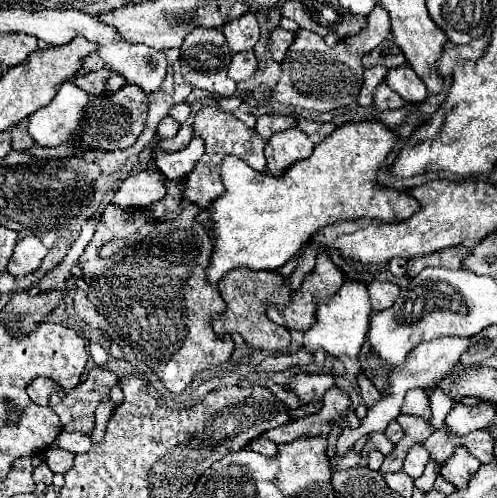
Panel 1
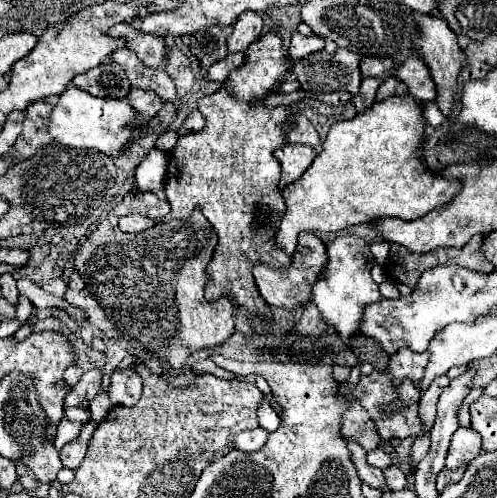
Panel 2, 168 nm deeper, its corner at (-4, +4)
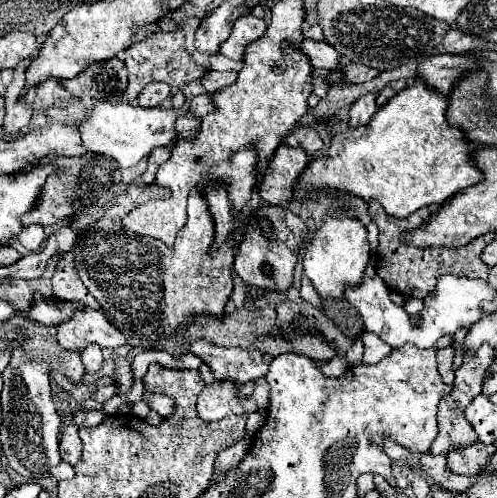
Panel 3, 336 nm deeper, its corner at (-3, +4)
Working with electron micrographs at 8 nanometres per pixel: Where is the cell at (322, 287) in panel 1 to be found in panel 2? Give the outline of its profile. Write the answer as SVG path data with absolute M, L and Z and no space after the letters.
M300 233L298 235L298 247L292 255L292 263L288 269L272 269L264 263L258 263L258 265L254 265L252 275L254 275L256 287L262 295L262 299L268 305L282 307L282 309L296 309L296 305L310 301L312 285L320 277L324 263L326 263L326 245L314 233Z

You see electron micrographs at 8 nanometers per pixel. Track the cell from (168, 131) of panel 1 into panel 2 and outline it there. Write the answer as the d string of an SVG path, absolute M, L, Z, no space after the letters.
M166 131L166 133L162 133L162 135L158 137L158 141L156 141L156 149L170 153L170 151L174 149L176 141L178 141L178 133L176 133L176 131Z

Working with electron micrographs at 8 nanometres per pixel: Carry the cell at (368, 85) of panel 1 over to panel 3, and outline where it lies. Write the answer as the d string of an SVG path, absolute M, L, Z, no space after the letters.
M365 93L363 97L359 97L351 109L349 109L349 125L351 127L359 127L359 125L367 125L371 121L371 117L377 111L377 103L375 103L375 93Z

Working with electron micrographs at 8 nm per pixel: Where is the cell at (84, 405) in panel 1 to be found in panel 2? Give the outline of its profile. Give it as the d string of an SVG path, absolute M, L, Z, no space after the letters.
M90 369L86 371L80 381L72 387L72 391L64 399L64 407L88 407L90 399L94 399L96 393L100 393L100 379L102 371L100 369Z

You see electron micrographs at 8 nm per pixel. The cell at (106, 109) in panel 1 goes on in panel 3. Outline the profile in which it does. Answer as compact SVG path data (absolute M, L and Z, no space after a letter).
M151 83L139 93L137 101L141 107L159 107L169 97L169 93L171 93L171 87L167 83Z

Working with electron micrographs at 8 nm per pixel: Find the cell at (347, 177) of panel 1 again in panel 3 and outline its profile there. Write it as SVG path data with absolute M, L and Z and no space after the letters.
M415 79L407 89L391 97L367 125L349 127L333 137L327 155L311 161L293 187L293 201L303 203L311 195L343 191L371 203L377 201L391 217L409 217L417 209L441 205L455 193L481 181L481 173L469 161L471 147L465 135L445 121L447 97Z

